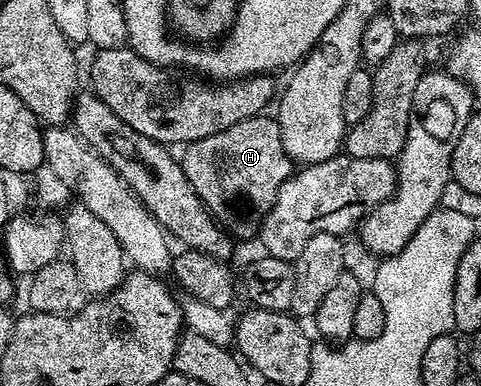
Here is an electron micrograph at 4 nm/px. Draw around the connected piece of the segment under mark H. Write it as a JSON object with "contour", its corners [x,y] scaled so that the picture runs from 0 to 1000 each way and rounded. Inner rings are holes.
{"contour":[[[563,295],[509,306],[459,347],[405,363],[378,394],[385,461],[449,575],[497,627],[541,598],[568,523],[576,523],[580,484],[609,453],[609,417],[588,376],[588,334]]]}

